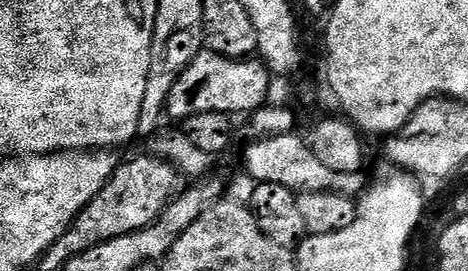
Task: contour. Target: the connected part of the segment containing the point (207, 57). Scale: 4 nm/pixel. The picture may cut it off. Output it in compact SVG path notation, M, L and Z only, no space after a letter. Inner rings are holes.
M206 48L200 49L197 60L193 60L180 71L175 86L169 92L165 114L175 124L182 123L184 118L201 112L221 112L238 116L250 115L268 105L267 93L271 90L273 75L262 61L226 58Z

